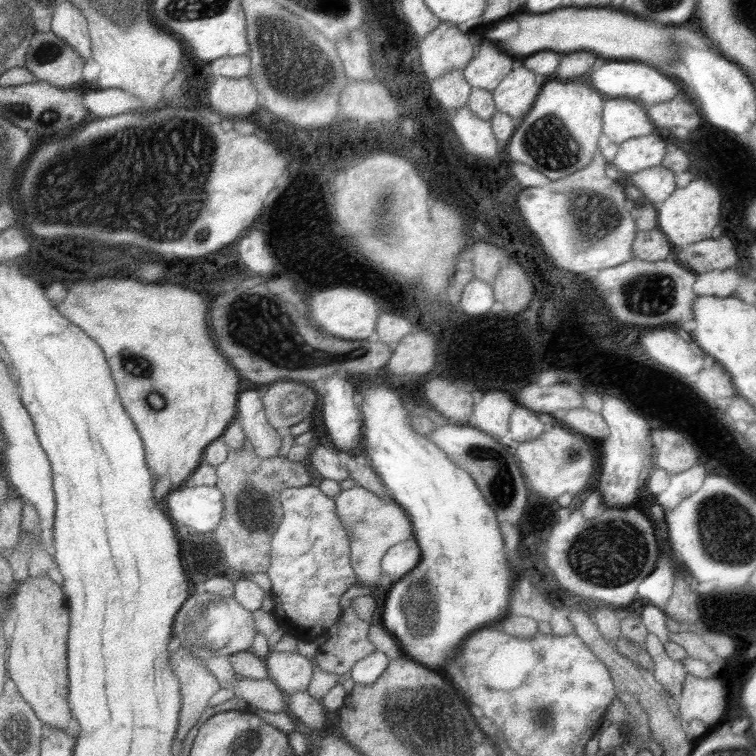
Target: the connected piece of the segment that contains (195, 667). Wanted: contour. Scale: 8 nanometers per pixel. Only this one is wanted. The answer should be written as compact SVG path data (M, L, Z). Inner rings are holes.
M177 646L175 652L169 656L169 668L175 674L179 688L181 688L181 710L177 720L177 734L175 744L183 742L187 732L197 724L199 716L207 708L211 696L221 690L217 678L209 674L209 670L199 664L199 658L193 656L187 646Z

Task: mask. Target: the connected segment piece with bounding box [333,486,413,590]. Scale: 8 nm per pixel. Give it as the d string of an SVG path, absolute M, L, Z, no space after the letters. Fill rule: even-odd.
M359 486L349 488L349 490L341 490L333 500L337 506L337 516L339 516L343 528L347 530L347 536L349 536L351 566L355 570L357 582L361 582L363 586L373 590L375 586L379 586L383 554L393 544L413 538L411 520L397 502L393 502L393 500L385 502L377 494L371 494Z

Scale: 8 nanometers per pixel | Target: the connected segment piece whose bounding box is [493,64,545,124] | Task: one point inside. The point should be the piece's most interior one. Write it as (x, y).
(515, 95)

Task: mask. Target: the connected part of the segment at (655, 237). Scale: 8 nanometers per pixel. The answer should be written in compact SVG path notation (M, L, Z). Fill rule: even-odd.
M659 228L637 232L631 252L635 260L643 260L643 262L661 262L661 260L671 258L667 256L671 252L671 246Z

